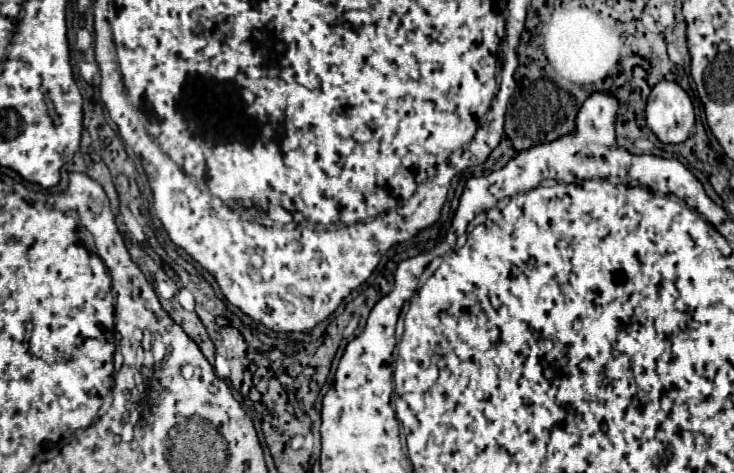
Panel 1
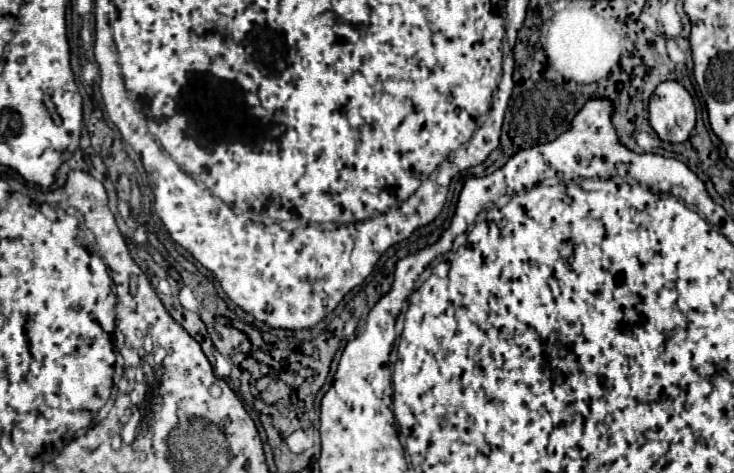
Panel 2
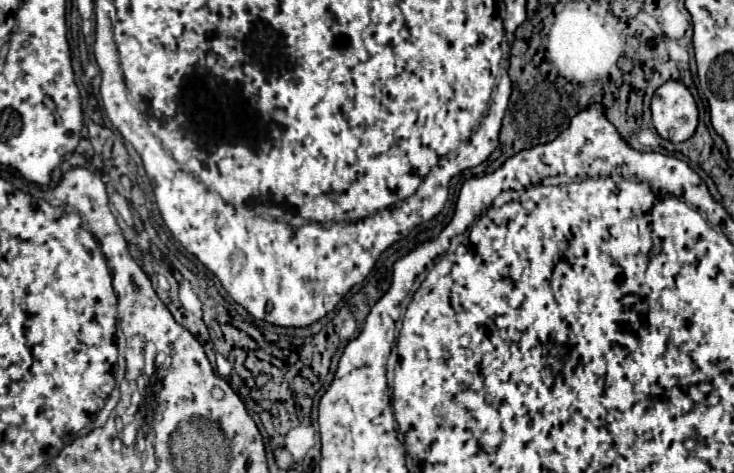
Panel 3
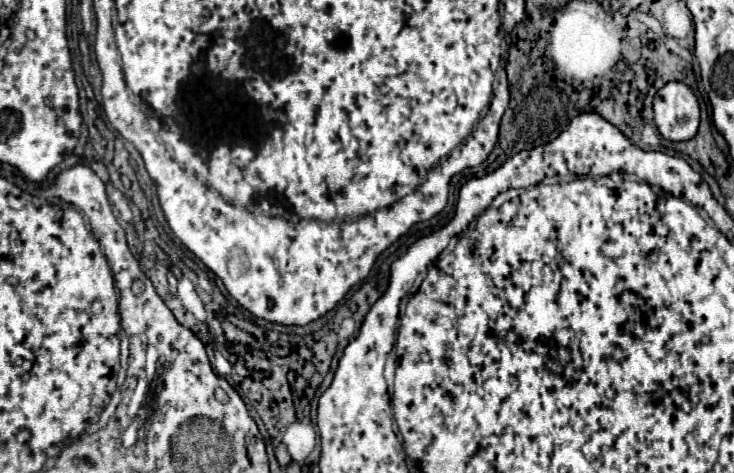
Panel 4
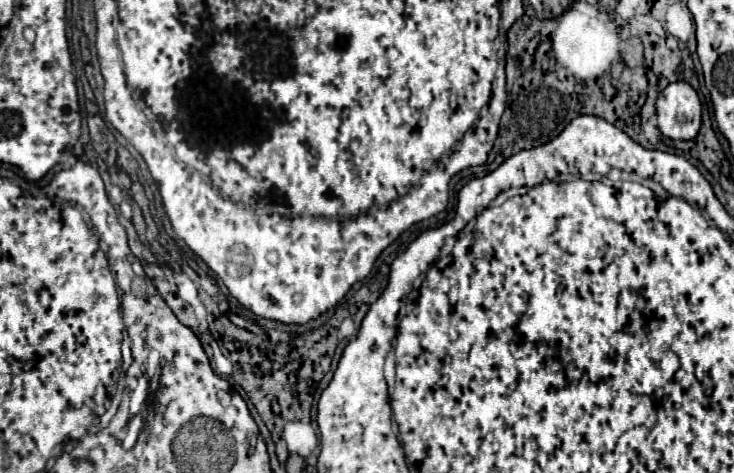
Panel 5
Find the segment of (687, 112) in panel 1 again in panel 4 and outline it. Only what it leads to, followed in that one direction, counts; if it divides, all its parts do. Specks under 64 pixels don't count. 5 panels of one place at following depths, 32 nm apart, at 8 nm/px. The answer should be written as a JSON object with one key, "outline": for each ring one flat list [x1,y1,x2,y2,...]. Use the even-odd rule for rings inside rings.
{"outline":[[668,82,654,98,654,120,668,140,690,140,700,126,700,104,692,88,684,82]]}

